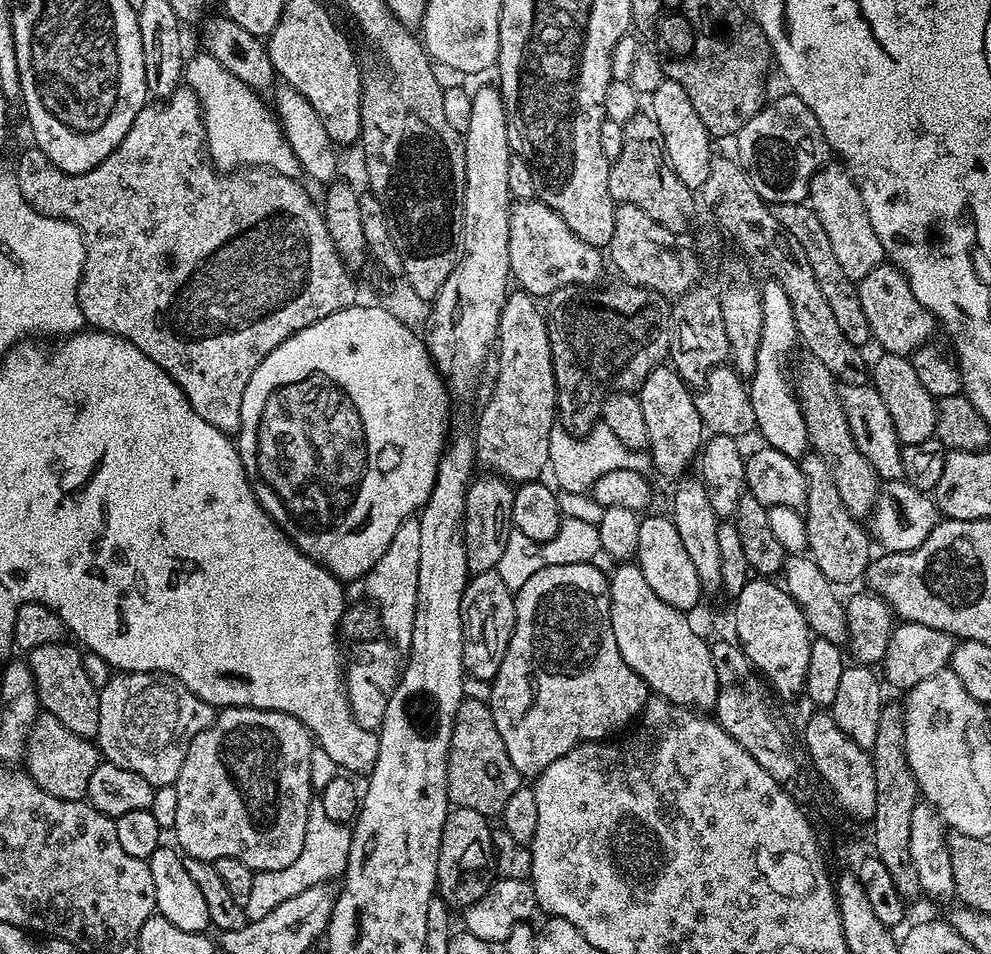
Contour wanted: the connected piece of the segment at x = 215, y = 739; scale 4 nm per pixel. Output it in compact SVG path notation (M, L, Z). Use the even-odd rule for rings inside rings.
M226 708L217 711L215 722L206 730L202 730L198 733L198 735L190 742L190 750L186 750L186 762L182 762L182 770L178 770L178 778L174 785L176 793L178 794L178 810L174 817L174 835L176 835L177 842L175 841L175 843L178 845L179 851L183 853L184 856L192 856L196 860L206 860L209 862L215 862L218 858L238 858L238 862L242 862L247 868L252 869L253 873L284 870L286 866L290 866L290 862L294 862L294 858L298 858L298 854L302 854L302 846L306 842L308 811L314 806L314 788L312 792L312 748L314 752L314 737L312 733L305 728L301 720L294 718L290 714L271 712L270 710L262 710L261 708Z

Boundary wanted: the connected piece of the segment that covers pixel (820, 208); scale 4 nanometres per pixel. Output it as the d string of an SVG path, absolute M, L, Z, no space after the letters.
M826 162L812 175L806 203L822 222L822 230L826 230L826 238L830 238L830 247L846 278L859 282L874 266L885 263L884 247L878 242L878 234L874 234L874 226L870 226L870 218L866 218L862 194L858 194L858 186L843 164Z

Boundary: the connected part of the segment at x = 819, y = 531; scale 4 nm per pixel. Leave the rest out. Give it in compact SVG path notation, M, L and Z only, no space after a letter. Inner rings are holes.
M809 450L800 457L802 474L806 478L806 502L802 515L806 522L808 535L808 552L811 559L817 564L822 574L833 585L848 584L851 580L861 579L866 565L869 563L868 544L870 536L859 519L846 510L842 497L838 495L838 486L834 486L834 478L830 474L830 466L822 462L822 458Z

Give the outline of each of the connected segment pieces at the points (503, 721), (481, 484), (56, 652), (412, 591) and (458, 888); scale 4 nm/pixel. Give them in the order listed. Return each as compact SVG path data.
M577 562L562 566L546 566L538 570L538 574L530 574L526 582L514 594L516 598L516 625L510 638L510 646L498 666L498 674L492 679L492 692L489 694L487 705L492 710L494 726L498 726L498 734L502 734L502 742L506 746L506 754L510 754L510 762L514 762L514 770L521 774L539 774L543 768L550 766L554 758L562 758L571 748L576 748L585 742L604 742L609 739L611 732L624 728L635 721L643 713L645 704L650 699L650 689L622 658L618 650L618 642L614 638L614 630L610 622L610 598L608 597L608 576L600 568L592 564Z
M484 474L481 480L480 477L473 479L468 485L463 534L469 573L491 572L498 566L512 528L513 502L513 485L495 474Z
M72 642L38 646L27 653L26 663L36 683L36 692L40 695L41 709L54 714L66 730L74 730L74 734L92 740L98 734L100 694L90 678L86 678L86 670L82 670L81 649Z
M419 519L404 520L394 533L386 554L374 562L374 566L363 577L362 585L368 591L367 599L377 608L381 618L381 630L397 649L410 646L410 634L414 634L414 610L418 606L418 557L422 530Z
M453 807L442 826L442 840L438 846L436 886L439 899L452 910L463 910L478 902L486 894L494 876L492 858L493 825L489 817L478 810Z

